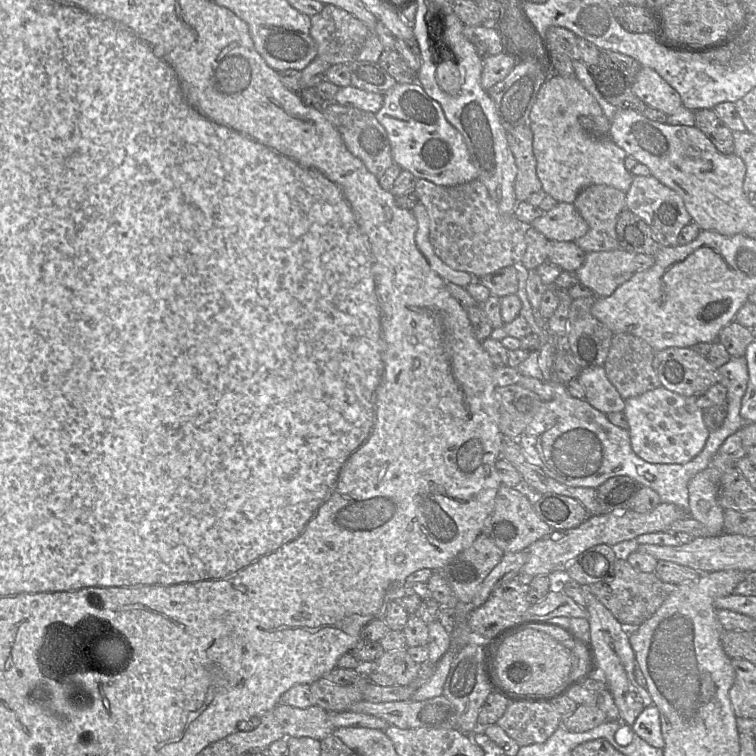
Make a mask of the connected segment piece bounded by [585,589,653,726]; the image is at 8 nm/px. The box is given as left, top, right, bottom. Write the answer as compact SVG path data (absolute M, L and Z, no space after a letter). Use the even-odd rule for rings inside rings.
M585 589L586 610L588 612L590 641L594 674L600 676L611 692L619 710L620 718L632 726L639 714L653 704L646 687L641 687L635 680L634 668L636 659L629 642L629 629L623 626L613 614L594 596Z

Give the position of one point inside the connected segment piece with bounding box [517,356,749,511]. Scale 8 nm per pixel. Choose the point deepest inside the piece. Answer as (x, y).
(574, 443)

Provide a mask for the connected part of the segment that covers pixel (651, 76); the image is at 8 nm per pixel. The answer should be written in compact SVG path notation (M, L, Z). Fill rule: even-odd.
M642 66L631 88L635 96L648 107L667 115L675 113L683 106L679 93L652 68Z

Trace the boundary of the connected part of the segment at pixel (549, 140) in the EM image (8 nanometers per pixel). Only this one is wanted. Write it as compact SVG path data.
M552 73L542 84L529 116L533 152L542 190L557 202L573 203L584 188L604 184L627 193L633 175L624 166L627 153L609 136L595 137L580 125L582 116L600 116L603 110L594 96L576 77Z

